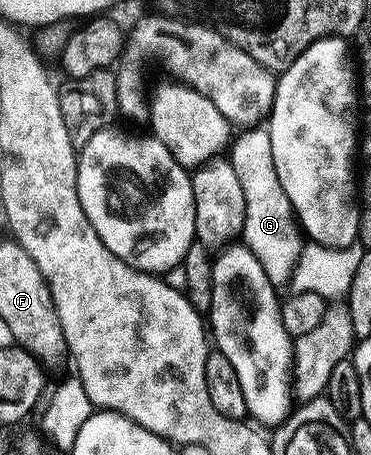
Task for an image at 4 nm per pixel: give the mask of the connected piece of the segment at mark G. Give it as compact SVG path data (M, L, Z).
M252 128L245 129L245 134L237 142L235 139L230 146L230 161L234 172L238 172L238 184L242 184L244 197L242 238L248 250L254 252L254 256L262 264L273 286L280 288L289 281L306 242L290 200L282 184L278 184L278 172L274 168L274 152L270 148L268 131L264 128L258 131L250 129Z

